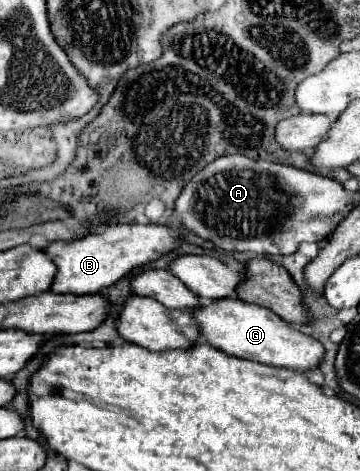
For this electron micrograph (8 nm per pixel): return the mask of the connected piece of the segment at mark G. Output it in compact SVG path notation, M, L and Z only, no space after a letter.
M223 298L209 306L201 306L201 310L193 310L193 314L197 316L197 322L201 322L203 340L237 358L261 362L275 368L307 372L319 368L325 356L325 348L321 342L257 304L245 304L237 298Z

